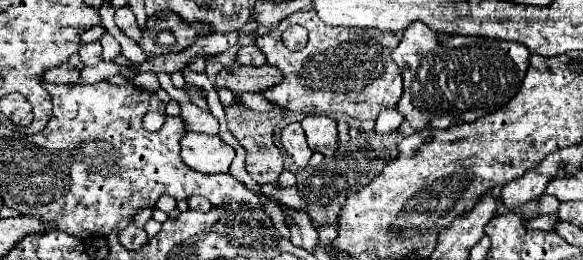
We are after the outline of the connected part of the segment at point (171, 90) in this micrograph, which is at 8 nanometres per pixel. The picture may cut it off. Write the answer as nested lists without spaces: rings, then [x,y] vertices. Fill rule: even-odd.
[[[157,73],[157,77],[161,81],[161,87],[169,93],[169,97],[179,103],[179,107],[181,107],[181,119],[183,119],[187,131],[203,131],[203,133],[211,133],[211,135],[215,135],[219,131],[217,119],[209,111],[203,111],[203,109],[195,107],[189,101],[187,91],[173,87],[169,73]]]

